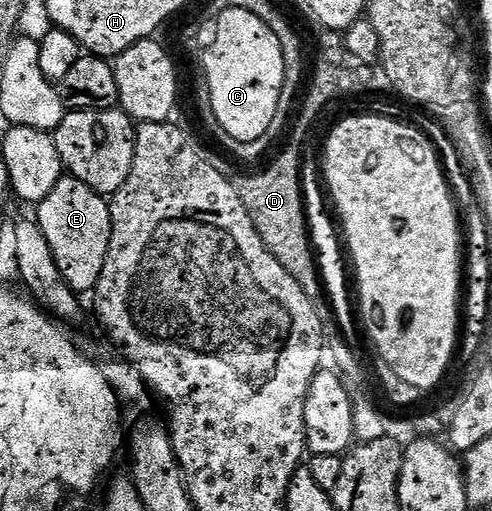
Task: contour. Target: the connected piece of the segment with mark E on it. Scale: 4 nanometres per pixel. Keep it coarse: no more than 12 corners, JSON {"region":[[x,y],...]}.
{"region":[[64,175],[37,202],[60,275],[93,290],[109,251],[107,198]]}

